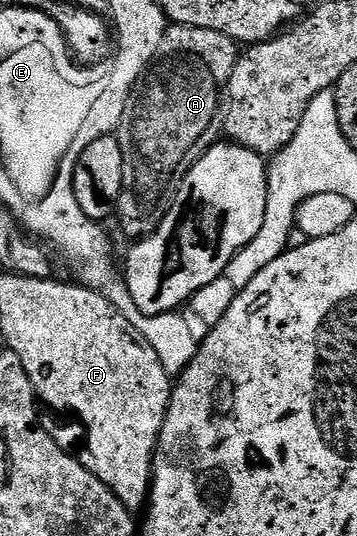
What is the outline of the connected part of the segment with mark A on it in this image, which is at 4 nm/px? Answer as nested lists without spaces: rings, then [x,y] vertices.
[[[170,24],[165,30],[161,45],[157,48],[157,57],[152,65],[144,74],[143,80],[140,82],[139,88],[136,90],[135,96],[131,101],[131,108],[128,110],[127,116],[121,122],[120,128],[117,129],[115,136],[117,142],[121,145],[123,151],[123,187],[121,194],[117,200],[116,220],[121,220],[121,229],[127,236],[132,239],[140,239],[142,237],[150,237],[159,227],[159,223],[163,223],[163,219],[167,215],[167,211],[173,202],[173,196],[177,193],[177,188],[183,183],[183,179],[187,175],[187,171],[191,171],[191,167],[195,167],[195,163],[201,156],[206,153],[212,145],[218,144],[219,138],[222,136],[225,128],[225,118],[223,116],[223,94],[228,90],[229,80],[233,74],[233,69],[237,66],[239,56],[238,42],[232,41],[227,35],[223,35],[219,31],[207,31],[206,29],[191,29],[187,25]]]

